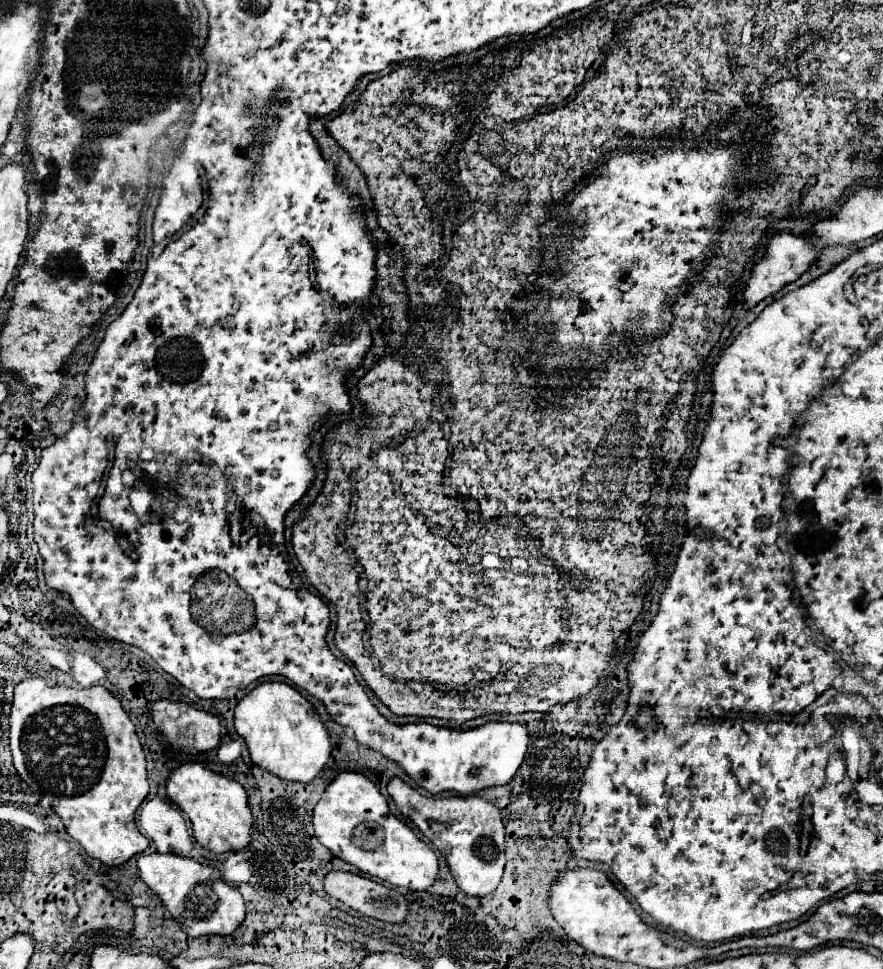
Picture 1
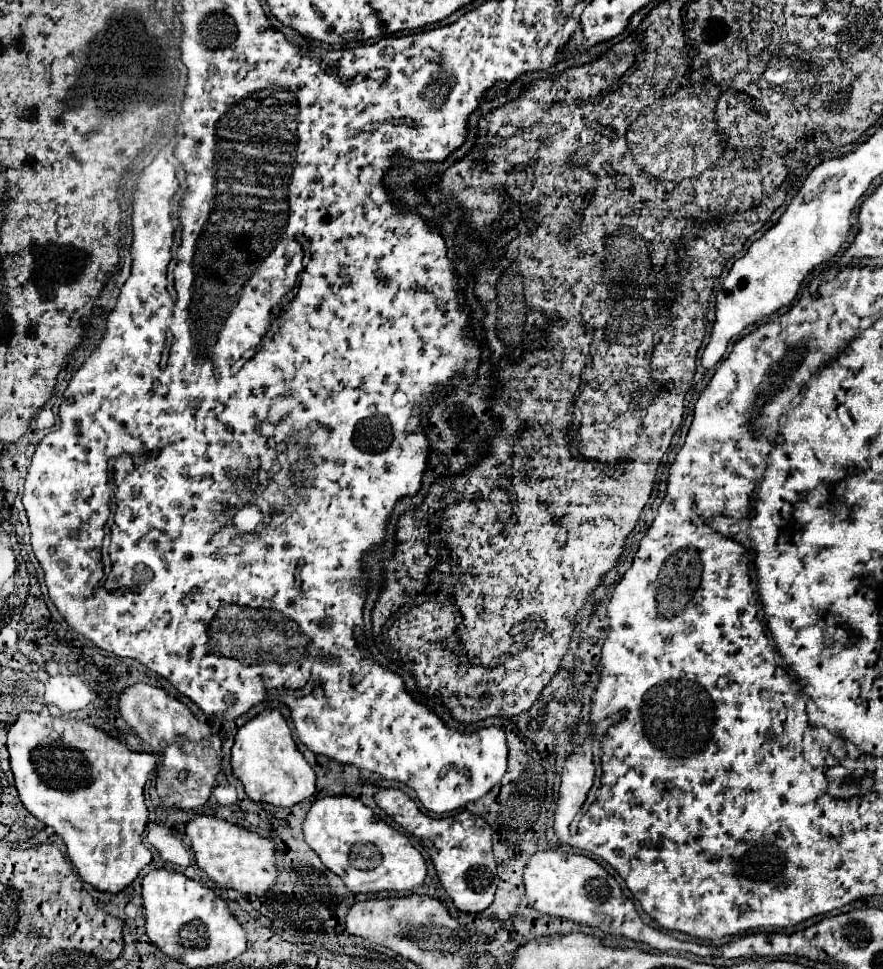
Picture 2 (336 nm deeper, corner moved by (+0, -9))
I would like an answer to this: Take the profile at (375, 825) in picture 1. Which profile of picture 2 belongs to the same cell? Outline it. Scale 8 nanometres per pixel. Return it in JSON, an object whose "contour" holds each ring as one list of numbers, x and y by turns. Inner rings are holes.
{"contour":[[323,797,315,801,303,821,303,837,323,865,339,875,351,893,411,891,425,881,427,867,421,853,385,821,373,821,373,811,359,799]]}

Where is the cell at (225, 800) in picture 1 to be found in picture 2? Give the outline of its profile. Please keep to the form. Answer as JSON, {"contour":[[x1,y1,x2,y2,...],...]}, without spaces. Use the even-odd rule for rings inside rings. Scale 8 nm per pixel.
{"contour":[[197,815,189,821,185,835,191,839,197,865,221,889,235,889,247,897,263,897,277,881,275,843,257,833,221,821,211,815]]}

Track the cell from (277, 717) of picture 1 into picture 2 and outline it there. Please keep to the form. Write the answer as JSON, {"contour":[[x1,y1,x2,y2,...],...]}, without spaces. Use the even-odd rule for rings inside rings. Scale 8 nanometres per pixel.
{"contour":[[265,709,237,731,231,749,231,767,233,775,243,783,247,797,257,803,293,807,315,793,315,773,297,749,279,709]]}

